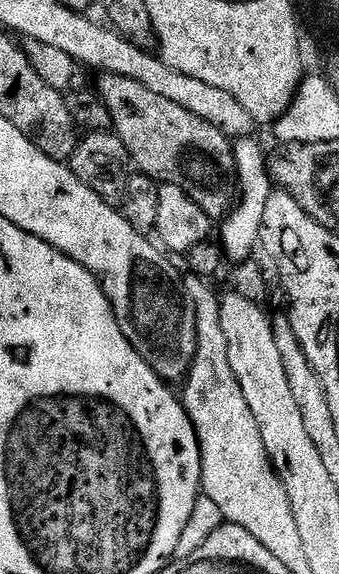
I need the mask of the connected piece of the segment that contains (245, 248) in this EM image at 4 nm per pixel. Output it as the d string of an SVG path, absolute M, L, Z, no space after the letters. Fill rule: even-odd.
M239 138L234 141L235 163L237 171L237 188L241 195L237 203L231 209L229 215L222 221L223 238L221 245L226 259L231 262L252 259L251 252L261 240L263 231L263 219L265 218L265 202L271 196L273 184L269 176L269 160L263 157L263 148L255 141L255 138Z

